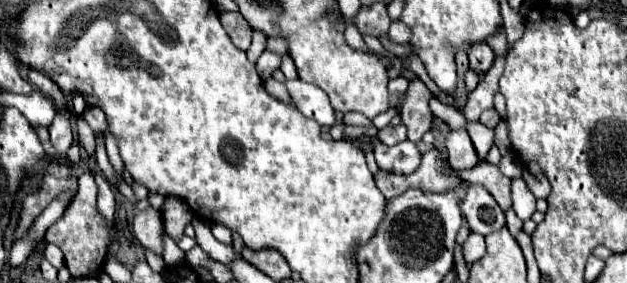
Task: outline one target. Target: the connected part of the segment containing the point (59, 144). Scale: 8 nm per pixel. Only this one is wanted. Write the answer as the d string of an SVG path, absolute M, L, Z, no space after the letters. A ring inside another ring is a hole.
M56 115L52 125L48 127L50 131L50 143L52 147L58 151L60 157L64 157L68 153L68 149L72 147L74 141L74 133L72 133L72 123L64 117L64 115Z

